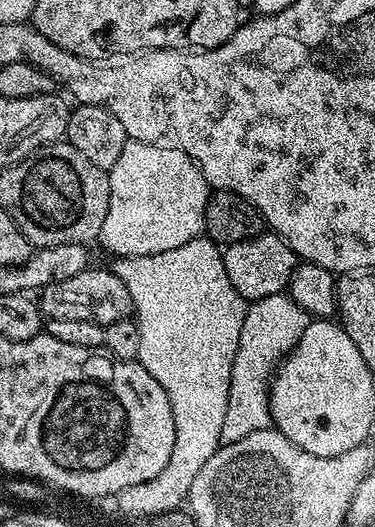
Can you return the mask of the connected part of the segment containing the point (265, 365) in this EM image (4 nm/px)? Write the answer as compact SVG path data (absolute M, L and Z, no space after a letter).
M284 292L248 304L246 318L242 322L242 334L238 338L238 350L234 354L232 385L230 398L226 402L226 422L222 422L221 445L238 442L238 438L246 438L246 434L272 424L272 411L268 405L272 378L284 358L294 350L302 334L306 334L308 323L308 311Z

